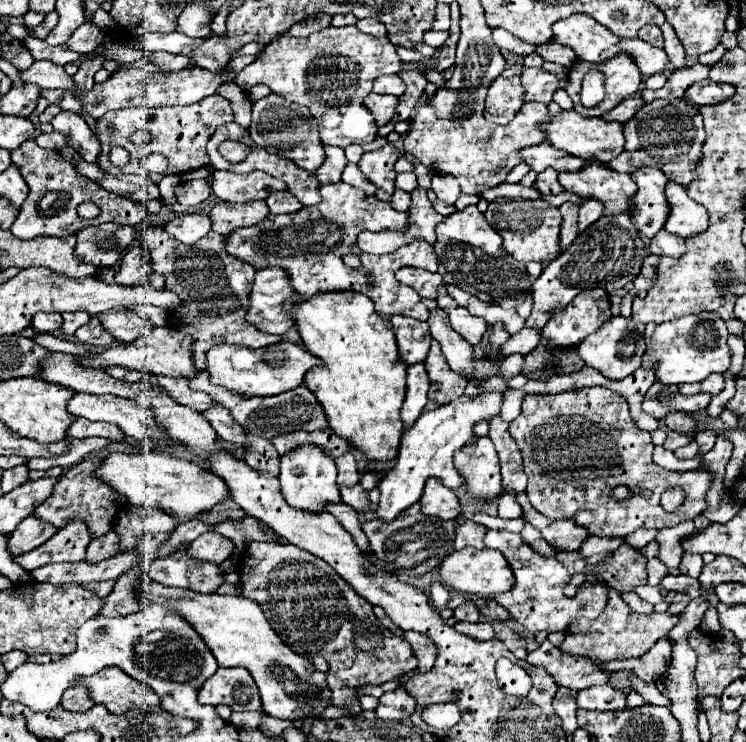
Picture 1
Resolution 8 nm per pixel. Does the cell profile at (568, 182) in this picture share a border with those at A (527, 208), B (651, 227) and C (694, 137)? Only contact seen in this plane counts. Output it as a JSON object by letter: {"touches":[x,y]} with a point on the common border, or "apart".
{"A":"apart","B":{"touches":[634,194]},"C":{"touches":[616,170]}}

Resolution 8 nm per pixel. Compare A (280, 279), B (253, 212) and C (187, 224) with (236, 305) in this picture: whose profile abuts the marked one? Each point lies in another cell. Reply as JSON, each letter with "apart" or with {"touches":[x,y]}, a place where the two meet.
{"A":{"touches":[249,307]},"B":{"touches":[217,232]},"C":{"touches":[181,241]}}

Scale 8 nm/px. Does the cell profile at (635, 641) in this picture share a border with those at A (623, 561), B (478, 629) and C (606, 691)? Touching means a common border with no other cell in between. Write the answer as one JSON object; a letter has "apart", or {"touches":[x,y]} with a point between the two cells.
{"A":{"touches":[615,589]},"B":"apart","C":"apart"}

